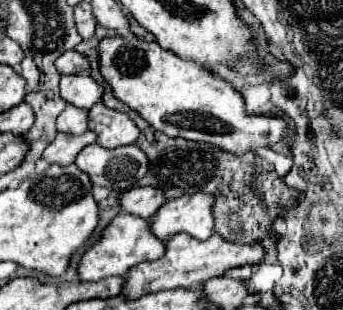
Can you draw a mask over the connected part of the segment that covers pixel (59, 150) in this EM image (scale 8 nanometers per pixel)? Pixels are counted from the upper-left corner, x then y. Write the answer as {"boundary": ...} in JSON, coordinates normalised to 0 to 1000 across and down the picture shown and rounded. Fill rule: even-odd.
{"boundary":[[[254,419],[248,432],[166,432],[166,445],[131,477],[125,510],[149,529],[207,529],[219,523],[224,497],[254,471],[277,465],[283,432]]]}

